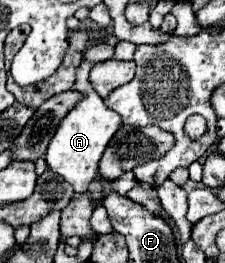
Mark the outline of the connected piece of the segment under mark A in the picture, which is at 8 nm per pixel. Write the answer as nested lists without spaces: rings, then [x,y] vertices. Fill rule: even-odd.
[[[86,60],[80,64],[80,68],[76,72],[76,88],[80,92],[84,92],[84,100],[80,100],[80,104],[76,104],[76,108],[66,114],[66,118],[60,122],[60,126],[58,126],[58,130],[56,130],[56,134],[50,140],[48,150],[46,150],[46,162],[48,162],[50,170],[60,174],[64,180],[68,180],[74,186],[74,192],[88,190],[88,184],[98,174],[98,162],[100,162],[108,142],[122,126],[120,116],[114,110],[110,110],[102,102],[102,98],[94,92],[94,88],[86,82],[90,68],[92,66]]]

